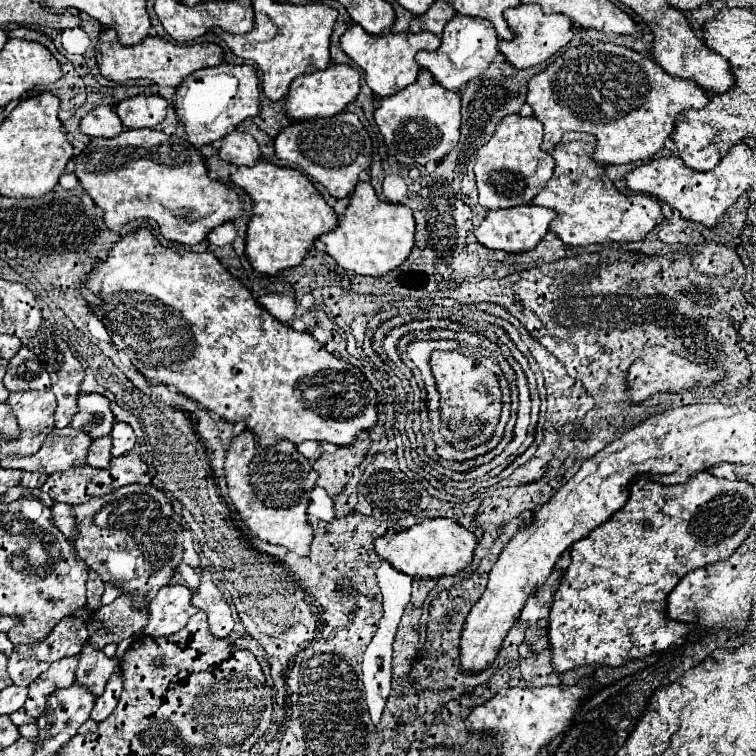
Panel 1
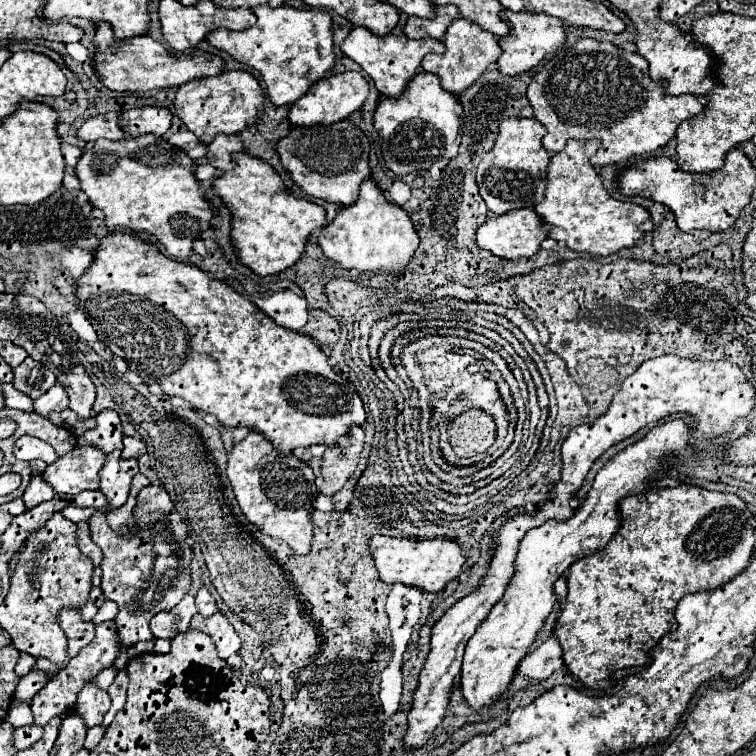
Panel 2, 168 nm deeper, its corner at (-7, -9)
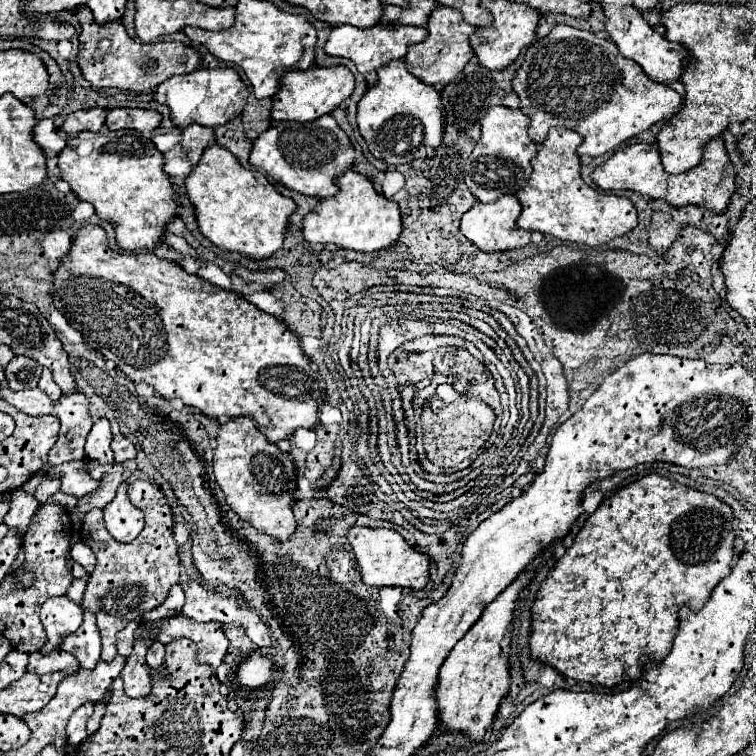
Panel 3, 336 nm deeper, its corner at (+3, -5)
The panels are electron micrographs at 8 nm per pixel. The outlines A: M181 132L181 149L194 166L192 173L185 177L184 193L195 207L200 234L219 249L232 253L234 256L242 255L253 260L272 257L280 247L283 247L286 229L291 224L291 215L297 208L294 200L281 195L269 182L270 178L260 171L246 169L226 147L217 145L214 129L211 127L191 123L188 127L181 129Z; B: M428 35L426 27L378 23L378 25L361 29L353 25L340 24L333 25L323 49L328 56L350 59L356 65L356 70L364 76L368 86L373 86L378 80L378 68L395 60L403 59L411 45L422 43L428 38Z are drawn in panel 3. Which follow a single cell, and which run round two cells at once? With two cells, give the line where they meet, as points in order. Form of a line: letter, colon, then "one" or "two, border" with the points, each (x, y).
A: two, border (216, 144), (214, 143), (209, 146), (194, 166)
B: one

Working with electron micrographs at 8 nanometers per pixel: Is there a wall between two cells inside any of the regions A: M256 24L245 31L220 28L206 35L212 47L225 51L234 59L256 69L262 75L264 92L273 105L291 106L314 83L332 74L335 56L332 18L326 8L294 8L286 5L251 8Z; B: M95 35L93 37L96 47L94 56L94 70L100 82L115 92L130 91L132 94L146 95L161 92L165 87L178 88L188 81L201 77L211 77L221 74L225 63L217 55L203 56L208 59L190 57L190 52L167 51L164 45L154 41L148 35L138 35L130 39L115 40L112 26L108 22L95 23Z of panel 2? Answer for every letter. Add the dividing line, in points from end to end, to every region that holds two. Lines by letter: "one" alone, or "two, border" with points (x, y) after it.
A: one
B: one

